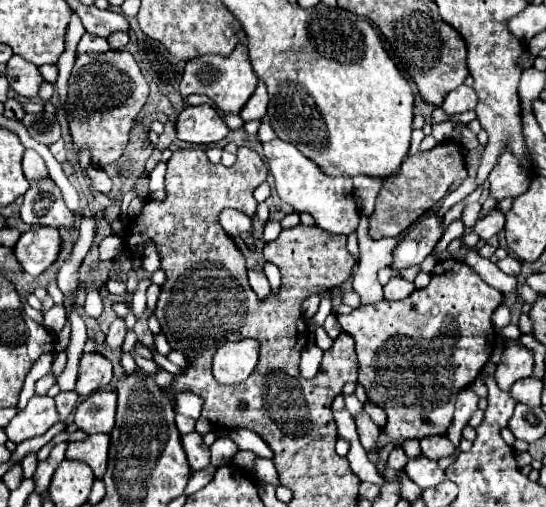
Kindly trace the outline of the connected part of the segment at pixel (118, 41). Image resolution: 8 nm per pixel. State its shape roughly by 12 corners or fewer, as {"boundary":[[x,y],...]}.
{"boundary":[[115,31],[107,37],[111,49],[123,49],[129,35]]}

